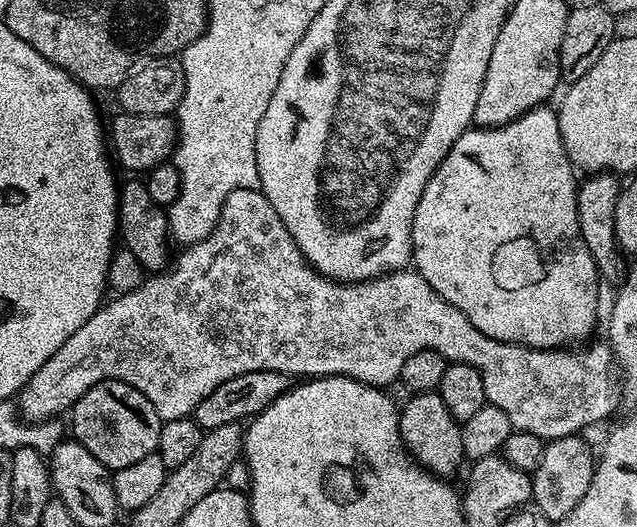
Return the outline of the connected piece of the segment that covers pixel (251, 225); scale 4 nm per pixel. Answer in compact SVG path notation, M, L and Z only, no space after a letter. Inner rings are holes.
M237 188L233 192L229 192L229 196L225 196L221 216L210 236L200 242L190 243L184 250L187 251L176 262L174 259L170 268L144 277L142 284L133 292L120 294L104 301L99 311L93 316L89 316L89 320L85 320L85 324L81 324L81 328L77 328L77 332L73 332L73 336L69 336L69 340L65 340L65 344L61 344L61 348L57 348L57 352L53 352L53 356L49 356L49 360L45 360L45 364L41 364L41 368L37 368L37 372L33 372L31 379L25 383L17 395L17 409L26 421L46 422L56 416L66 415L74 406L75 401L85 392L89 392L89 388L93 388L98 382L104 382L110 378L116 378L118 382L124 382L133 388L137 388L137 392L141 392L149 400L149 404L153 404L153 408L157 408L157 416L162 418L164 422L194 415L197 404L201 404L201 400L205 400L205 396L209 396L209 392L213 392L213 388L217 388L221 384L225 384L225 380L233 380L233 376L241 376L245 372L272 370L288 376L296 376L295 374L303 374L299 376L343 374L346 378L363 382L367 386L387 388L395 379L399 378L405 360L409 360L409 356L417 356L417 352L422 350L437 352L448 362L464 362L473 368L477 368L477 372L481 372L481 380L485 380L485 396L488 403L501 408L501 412L505 412L505 416L509 416L514 429L533 432L533 436L544 440L578 435L585 431L583 429L586 426L591 426L594 422L609 417L614 412L615 405L617 407L620 405L621 390L617 385L617 367L615 358L611 354L611 348L606 341L592 341L590 343L592 346L588 350L579 350L583 348L534 350L528 346L518 346L512 342L493 340L489 336L485 336L485 332L481 332L481 328L473 328L473 324L465 316L465 312L461 312L453 304L449 304L449 300L442 298L418 272L411 268L395 270L392 274L383 274L380 278L369 279L368 282L334 282L333 279L317 273L311 267L311 263L300 252L299 246L293 240L291 233L285 228L281 216L277 216L273 204L269 204L269 200L263 195L263 191L258 188L254 190Z

